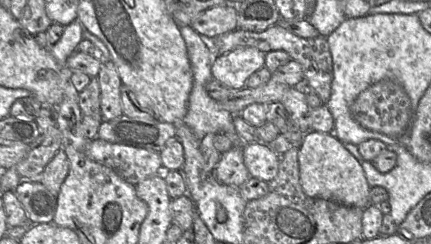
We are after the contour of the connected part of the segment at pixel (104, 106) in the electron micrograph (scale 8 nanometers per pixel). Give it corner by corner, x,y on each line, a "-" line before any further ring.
111,60
102,64
97,76
100,86
102,121
110,121
123,115
121,86
123,85

